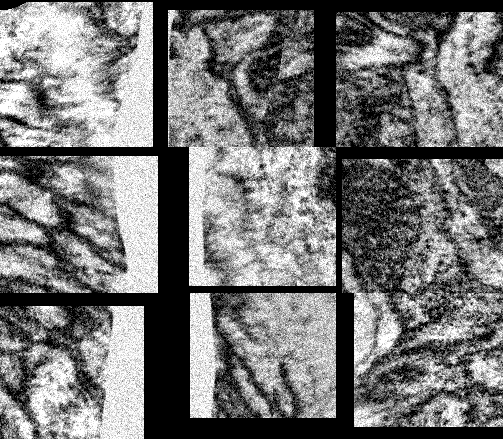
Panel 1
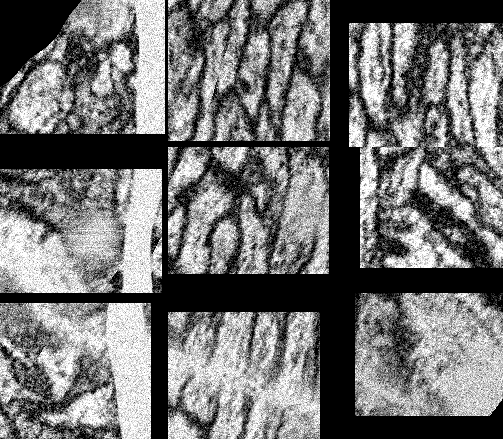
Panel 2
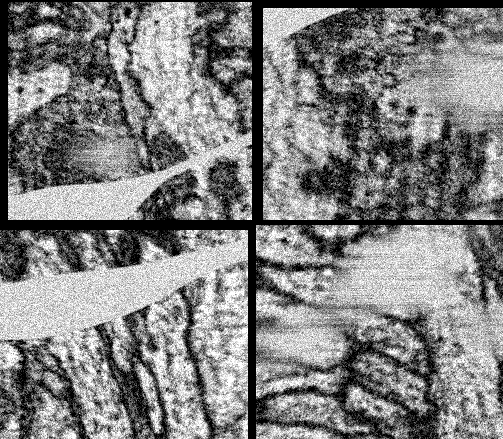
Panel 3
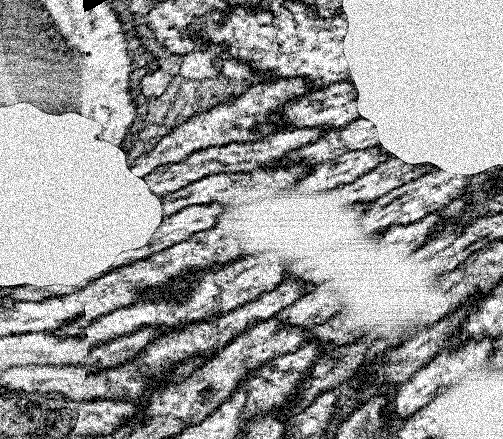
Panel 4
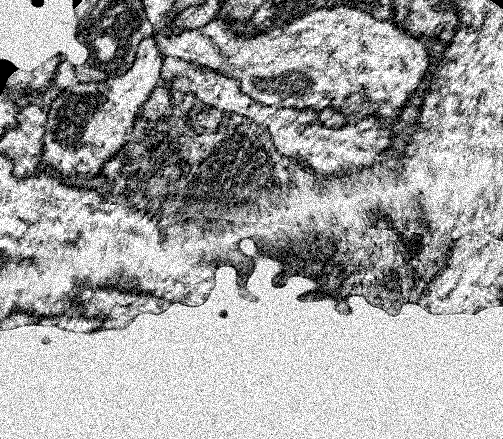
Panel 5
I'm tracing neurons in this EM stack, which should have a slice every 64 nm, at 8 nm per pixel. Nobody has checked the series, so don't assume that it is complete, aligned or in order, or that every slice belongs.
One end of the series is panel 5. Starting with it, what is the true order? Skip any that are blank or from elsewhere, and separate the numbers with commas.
5, 1, 3, 2, 4

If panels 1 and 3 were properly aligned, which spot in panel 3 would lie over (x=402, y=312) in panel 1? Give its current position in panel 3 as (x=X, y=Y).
(x=321, y=116)

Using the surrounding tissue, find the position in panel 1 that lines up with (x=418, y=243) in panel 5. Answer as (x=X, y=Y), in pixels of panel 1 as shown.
(x=459, y=310)

